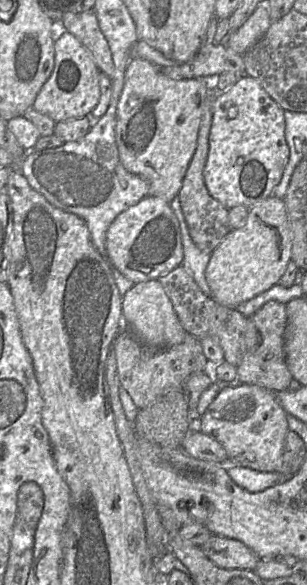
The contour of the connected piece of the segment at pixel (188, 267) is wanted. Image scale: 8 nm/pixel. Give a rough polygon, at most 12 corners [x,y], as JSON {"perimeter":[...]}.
{"perimeter":[[178,196],[170,206],[179,222],[182,266],[202,292],[213,299],[205,270],[211,254],[192,241]]}

